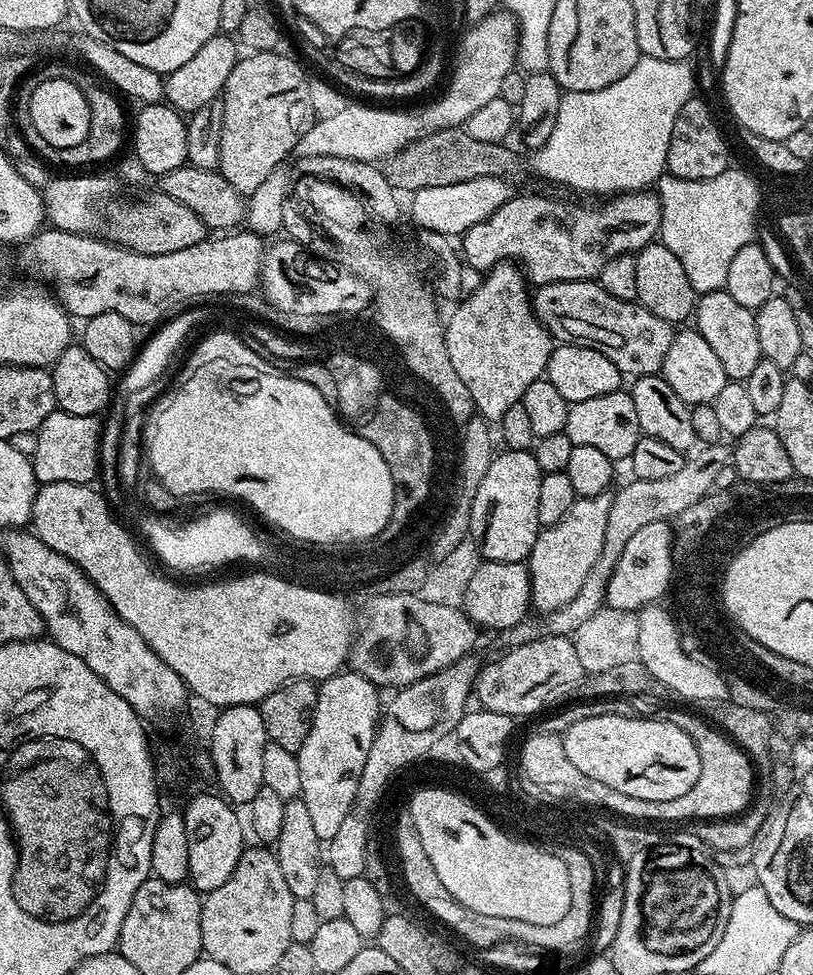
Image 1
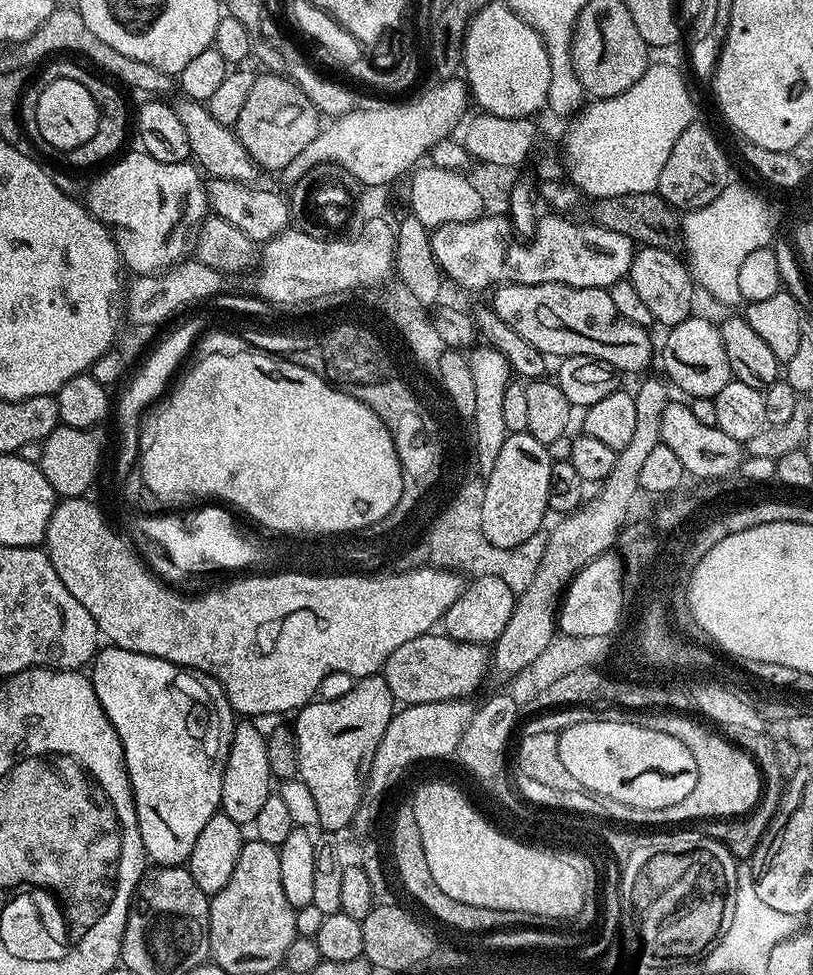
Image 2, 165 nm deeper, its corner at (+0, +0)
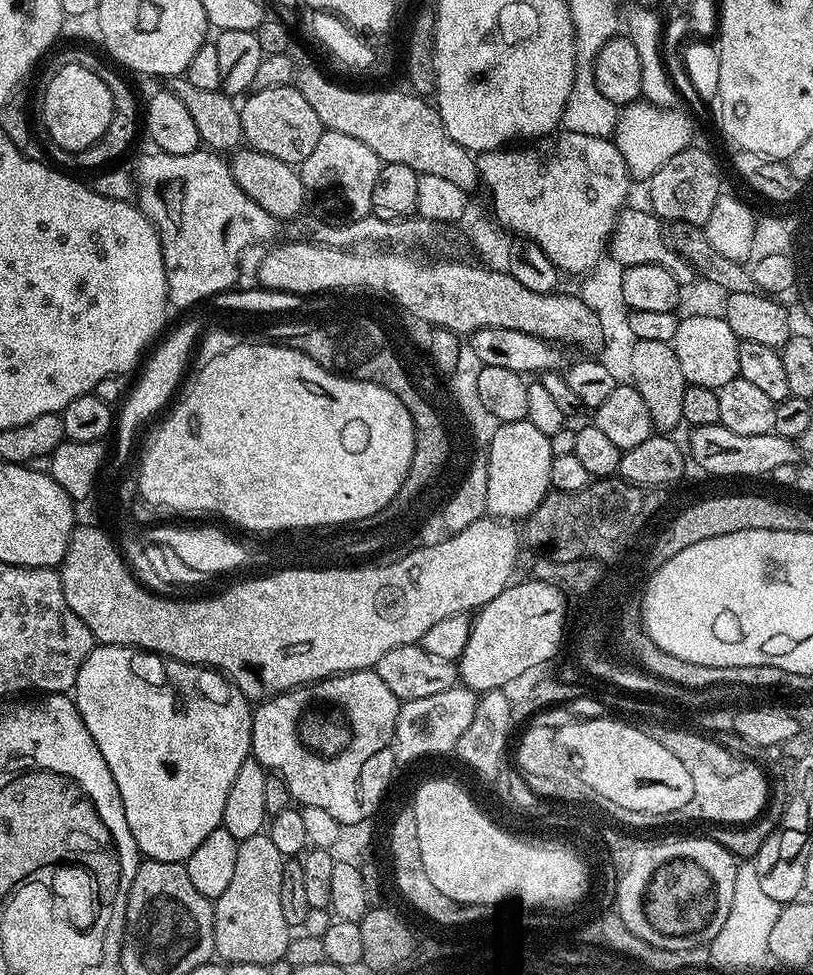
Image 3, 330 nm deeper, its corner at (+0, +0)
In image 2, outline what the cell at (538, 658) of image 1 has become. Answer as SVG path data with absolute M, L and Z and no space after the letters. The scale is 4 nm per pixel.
M429 634L402 642L402 646L386 658L382 669L393 701L404 706L472 698L488 672L490 676L490 652L485 645L458 642L443 634Z

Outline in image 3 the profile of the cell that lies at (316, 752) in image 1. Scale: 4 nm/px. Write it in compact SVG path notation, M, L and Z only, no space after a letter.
M374 670L342 672L339 676L329 676L302 688L292 688L255 705L252 713L252 756L261 768L278 773L297 805L326 810L340 825L352 824L363 812L359 792L362 780L358 776L361 760L376 752L387 740L394 718L398 718L400 713L401 703L397 696L390 694L386 682L382 682Z

